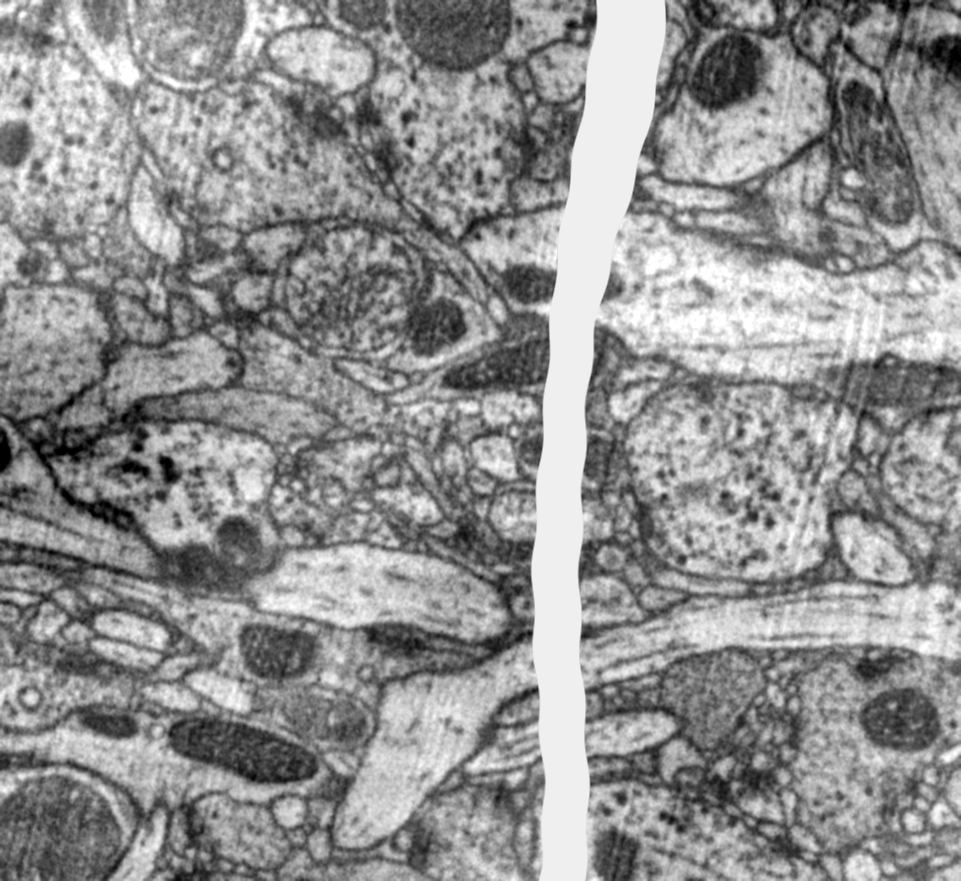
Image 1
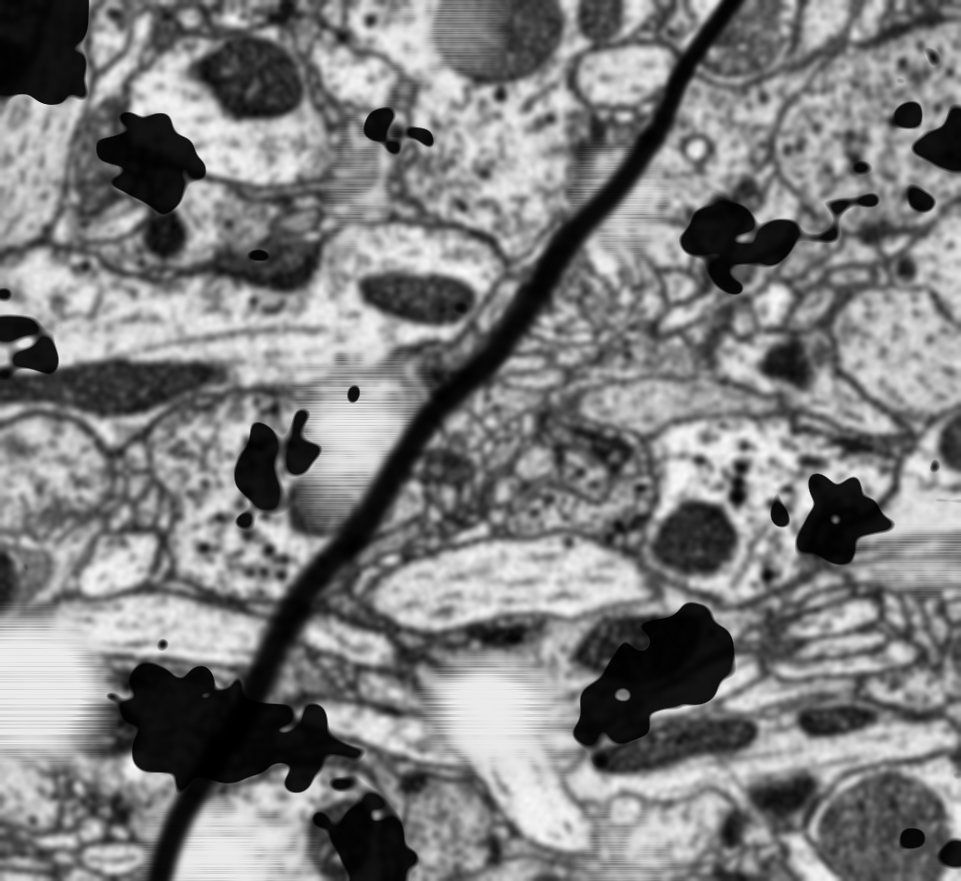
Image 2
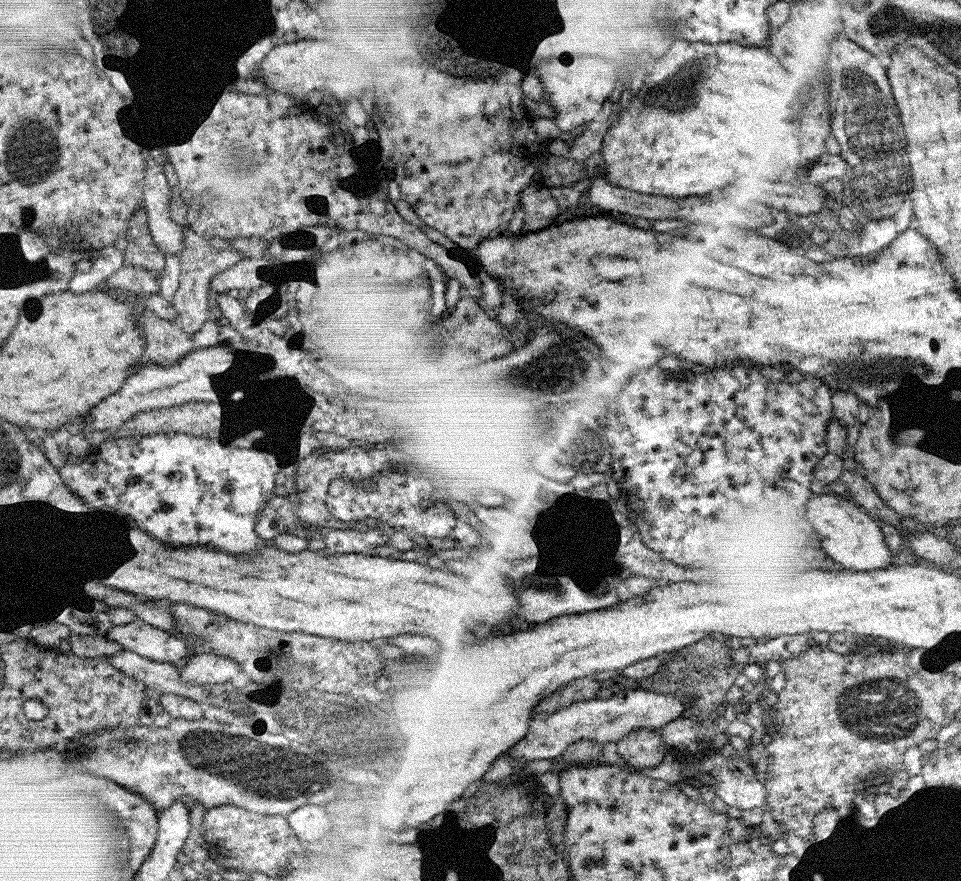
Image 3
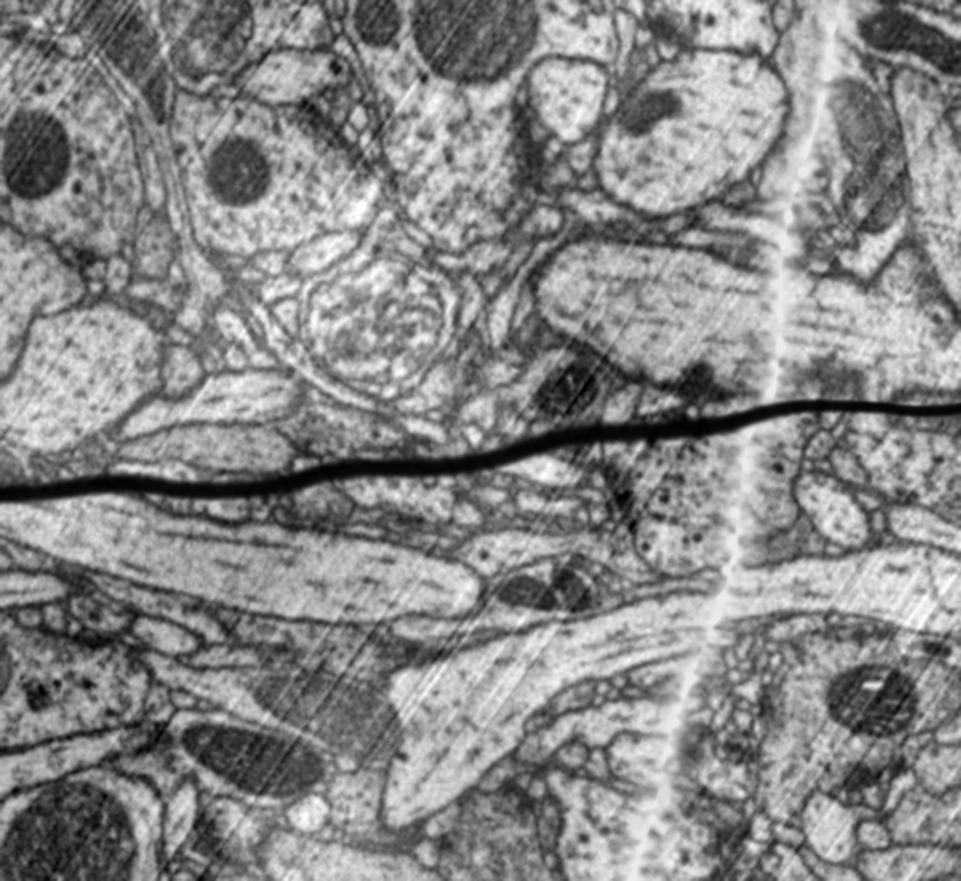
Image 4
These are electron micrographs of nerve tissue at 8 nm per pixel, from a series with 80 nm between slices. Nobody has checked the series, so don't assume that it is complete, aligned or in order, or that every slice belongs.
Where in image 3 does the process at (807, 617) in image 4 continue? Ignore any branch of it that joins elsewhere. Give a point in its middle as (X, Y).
(784, 648)

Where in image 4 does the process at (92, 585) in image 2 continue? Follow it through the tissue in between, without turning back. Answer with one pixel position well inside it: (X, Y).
(831, 503)

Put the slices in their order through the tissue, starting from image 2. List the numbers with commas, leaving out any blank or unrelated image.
2, 1, 3, 4

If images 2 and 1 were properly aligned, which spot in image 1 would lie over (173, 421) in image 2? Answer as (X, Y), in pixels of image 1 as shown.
(832, 415)

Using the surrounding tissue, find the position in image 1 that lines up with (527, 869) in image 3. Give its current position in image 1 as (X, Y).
(494, 878)

